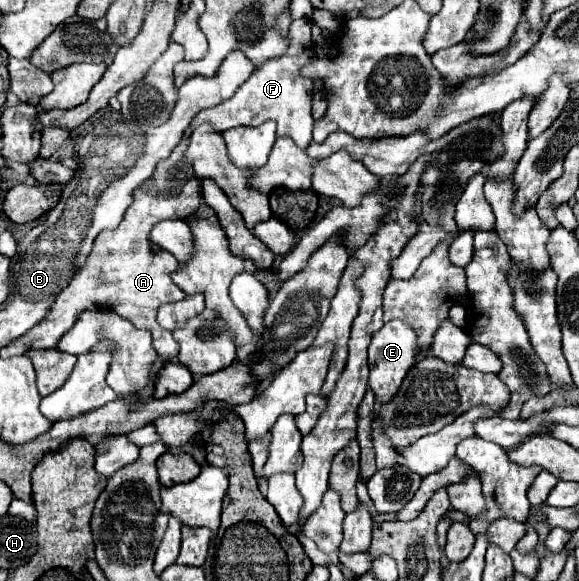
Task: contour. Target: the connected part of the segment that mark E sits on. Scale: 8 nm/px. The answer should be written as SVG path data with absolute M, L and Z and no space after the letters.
M389 321L385 323L373 337L369 345L369 389L375 395L377 403L387 403L395 393L399 391L399 385L403 383L403 377L407 371L417 363L417 333L403 321Z

